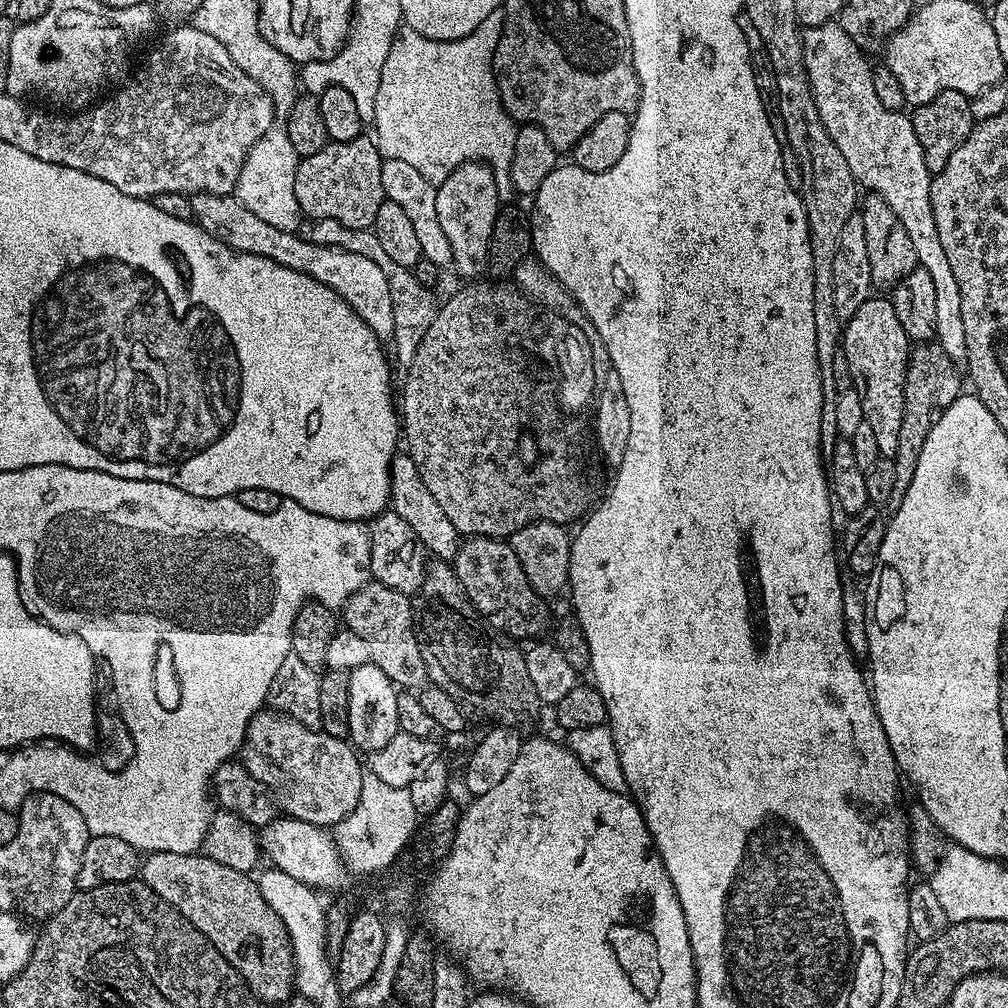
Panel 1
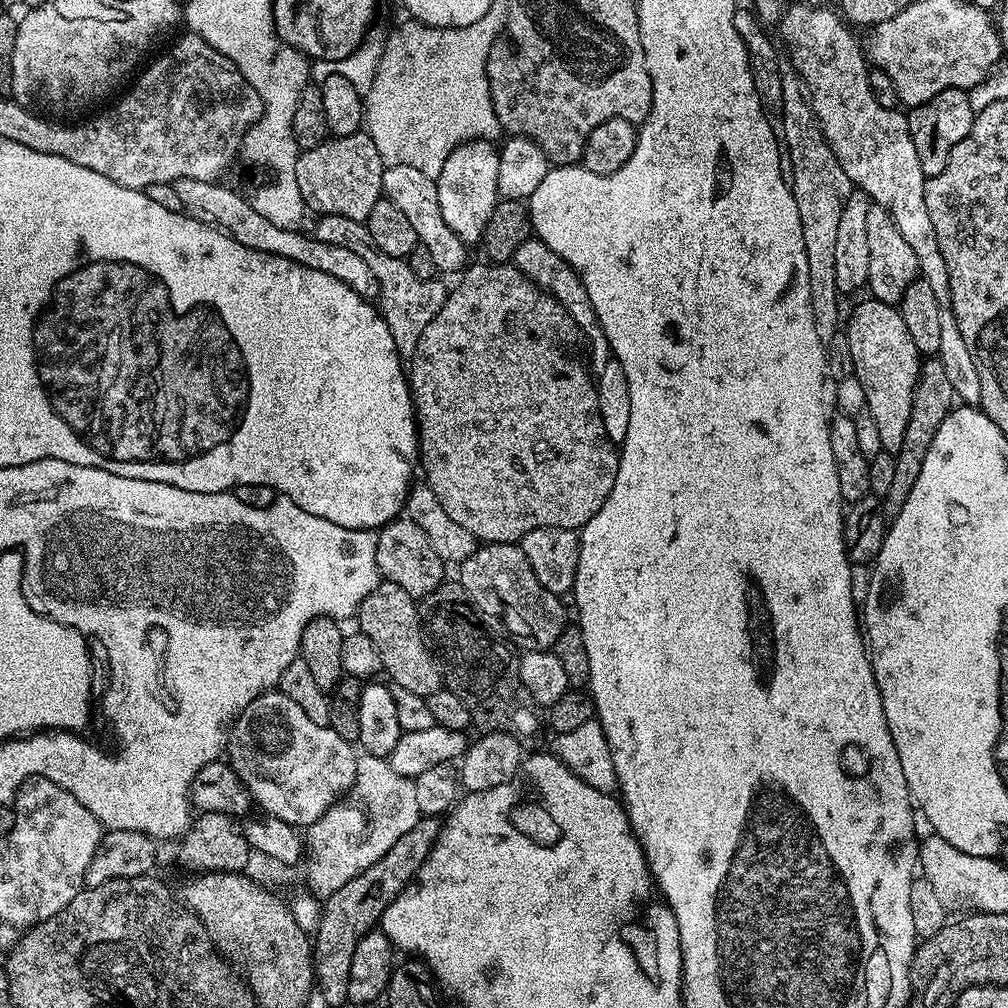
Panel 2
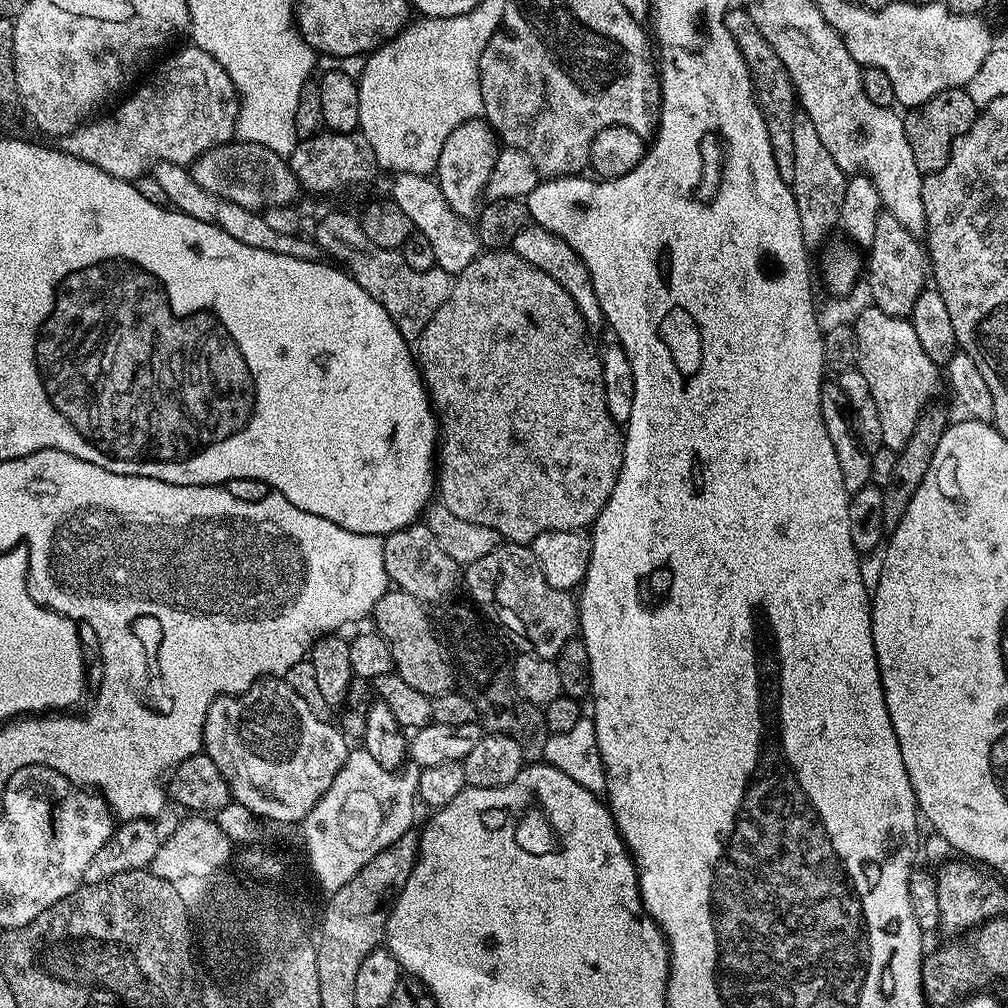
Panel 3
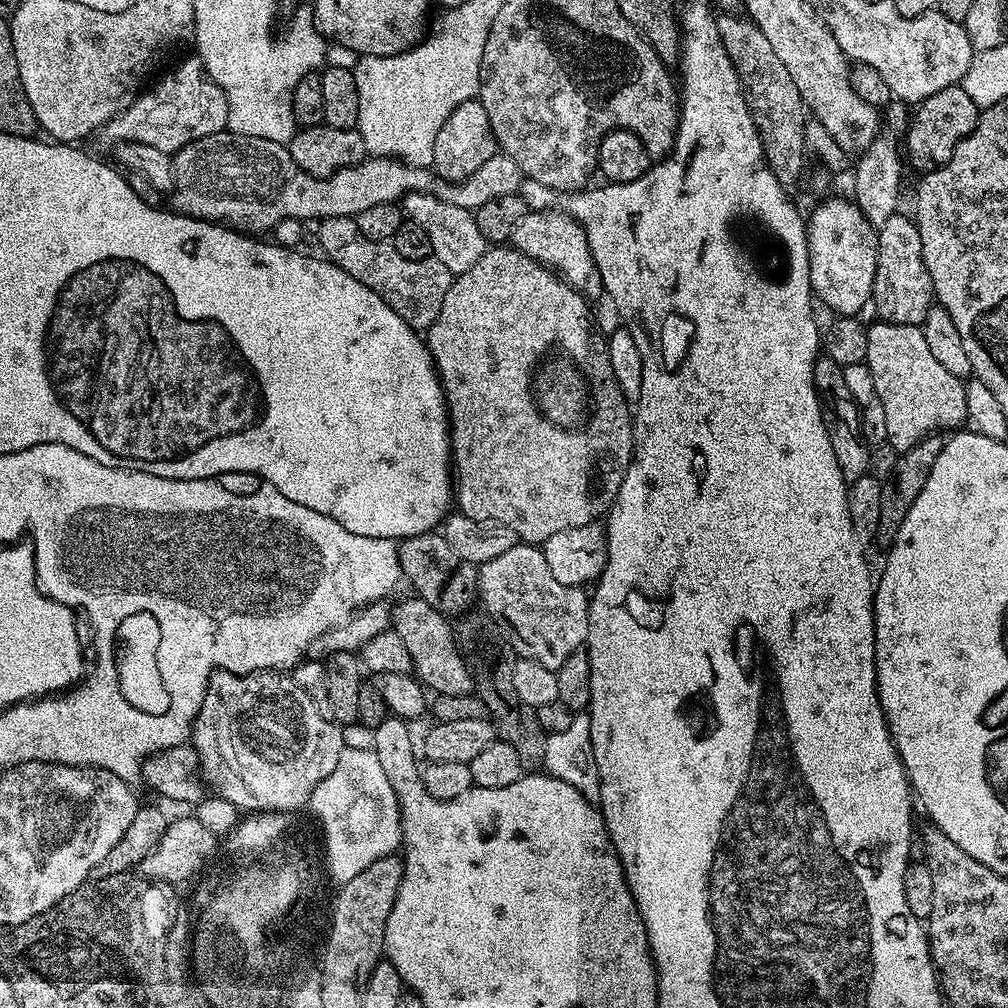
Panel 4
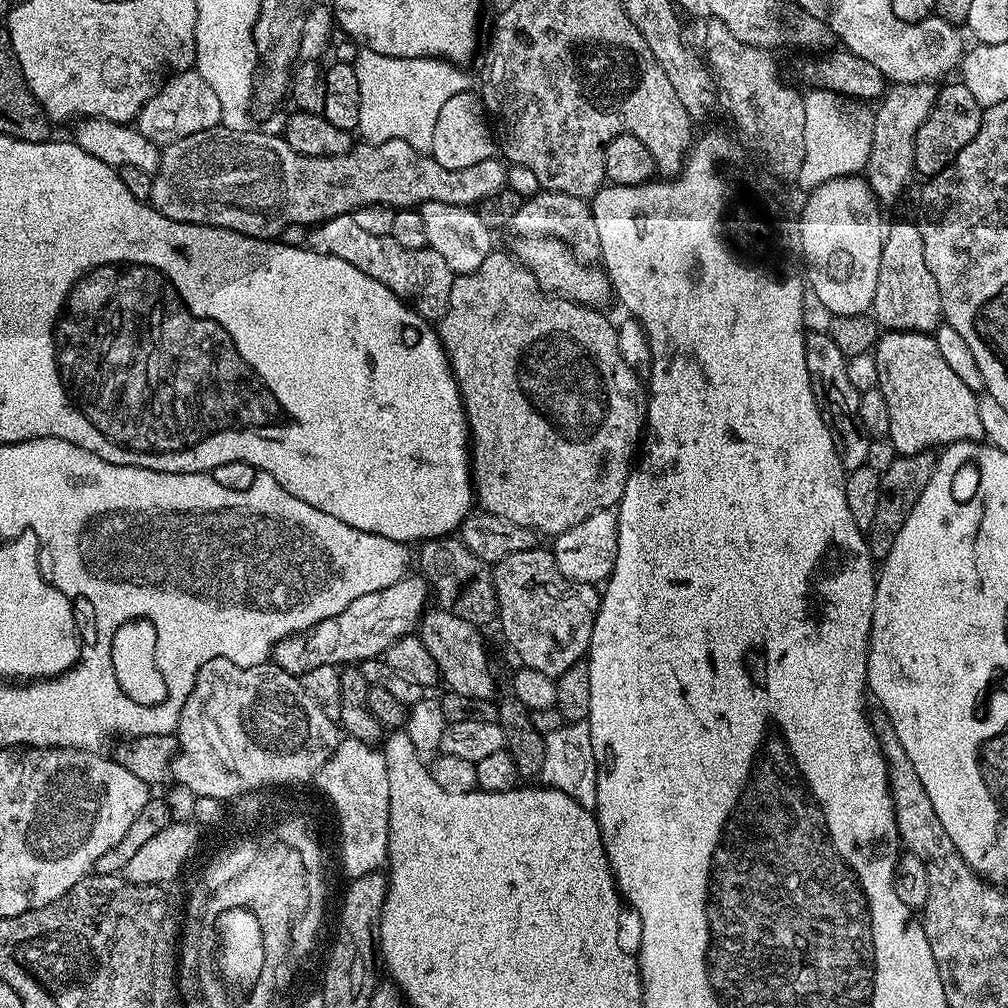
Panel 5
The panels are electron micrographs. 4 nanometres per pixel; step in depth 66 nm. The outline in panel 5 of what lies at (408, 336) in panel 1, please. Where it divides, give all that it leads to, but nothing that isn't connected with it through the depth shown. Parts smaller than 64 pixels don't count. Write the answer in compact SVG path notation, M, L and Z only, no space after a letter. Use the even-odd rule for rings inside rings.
M351 214L320 221L314 232L314 240L315 236L320 243L317 244L319 251L342 258L342 262L350 262L350 266L358 266L362 274L370 274L370 278L385 284L399 300L415 308L425 320L439 321L447 310L454 273L450 266L446 266L442 254L433 248L406 250L406 246L398 246L391 235L379 236L363 231L354 223Z

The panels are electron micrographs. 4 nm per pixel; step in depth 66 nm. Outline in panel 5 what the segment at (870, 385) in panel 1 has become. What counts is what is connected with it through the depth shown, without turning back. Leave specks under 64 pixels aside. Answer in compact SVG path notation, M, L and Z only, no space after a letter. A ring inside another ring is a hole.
M888 330L877 339L874 355L878 362L878 387L882 394L882 398L886 398L886 406L890 413L890 430L888 431L887 439L892 441L892 444L895 446L899 455L909 456L910 454L918 454L919 452L927 452L929 450L940 450L949 444L957 444L963 440L971 440L973 442L984 440L982 421L978 418L977 393L972 392L970 386L966 386L966 382L962 382L962 378L958 378L958 374L954 374L954 370L950 370L950 366L944 361L940 350L938 350L935 335L924 332L898 332L895 330Z

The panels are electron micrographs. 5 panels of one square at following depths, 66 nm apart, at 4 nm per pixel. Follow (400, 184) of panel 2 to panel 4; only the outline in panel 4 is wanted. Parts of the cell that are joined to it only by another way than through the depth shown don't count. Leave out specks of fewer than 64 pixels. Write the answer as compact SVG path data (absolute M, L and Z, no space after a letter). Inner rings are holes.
M409 192L402 201L402 211L407 219L418 222L418 226L426 230L430 238L432 256L438 262L442 262L446 270L459 274L470 270L470 266L474 266L474 262L482 258L486 250L486 241L482 230L478 230L475 215L469 209L454 206L429 192Z

